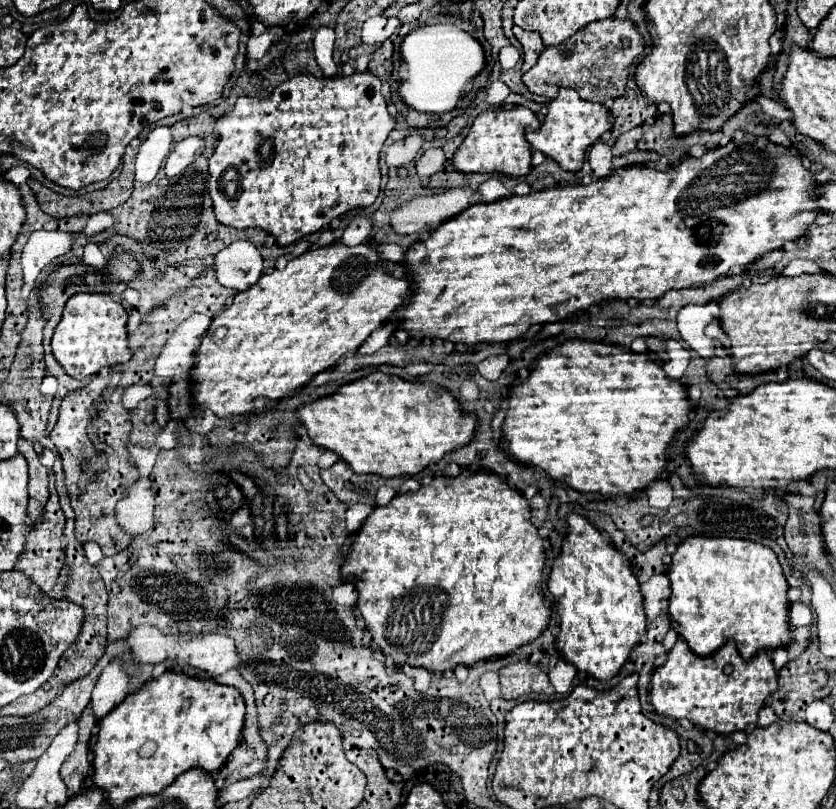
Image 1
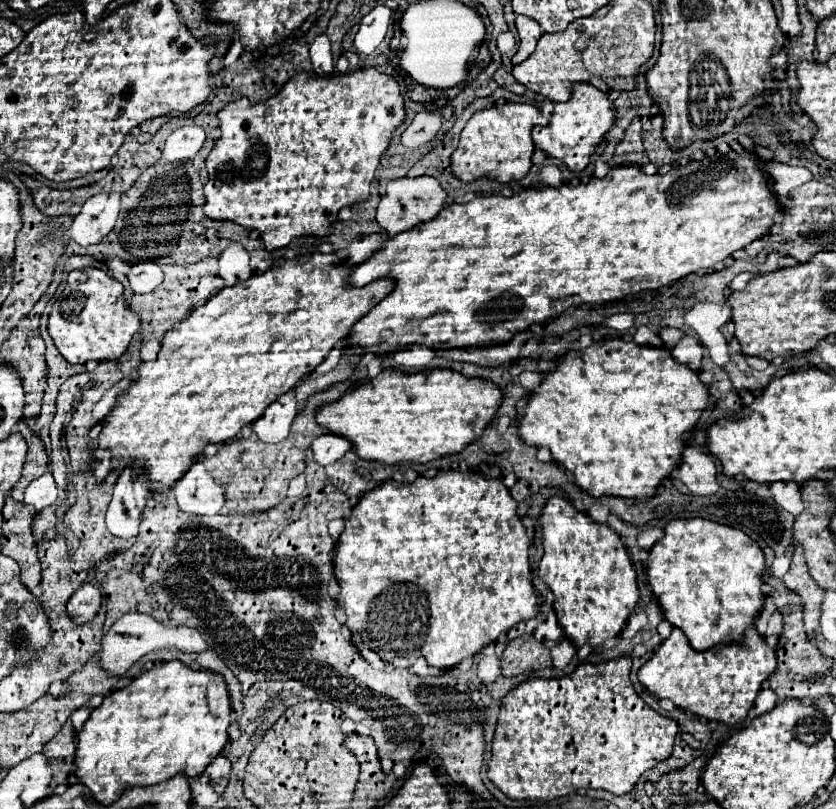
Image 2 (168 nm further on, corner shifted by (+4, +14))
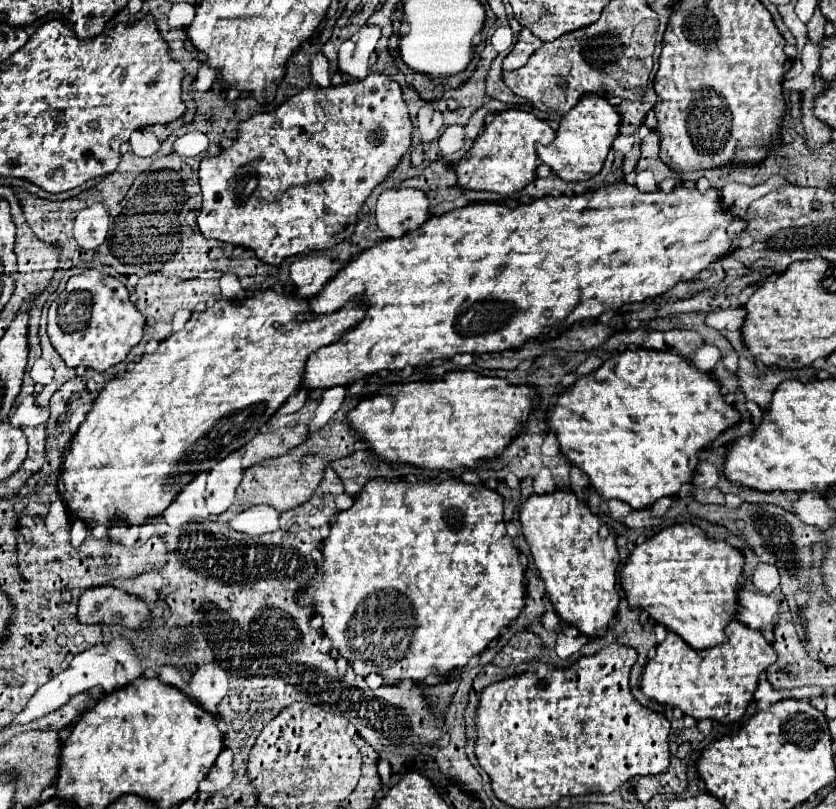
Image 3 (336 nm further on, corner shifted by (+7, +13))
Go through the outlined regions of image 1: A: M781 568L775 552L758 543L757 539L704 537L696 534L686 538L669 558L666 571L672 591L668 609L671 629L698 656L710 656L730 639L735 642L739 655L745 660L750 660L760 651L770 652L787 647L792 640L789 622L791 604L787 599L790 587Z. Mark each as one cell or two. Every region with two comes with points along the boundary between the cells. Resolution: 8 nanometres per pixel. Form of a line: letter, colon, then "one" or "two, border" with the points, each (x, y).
A: one

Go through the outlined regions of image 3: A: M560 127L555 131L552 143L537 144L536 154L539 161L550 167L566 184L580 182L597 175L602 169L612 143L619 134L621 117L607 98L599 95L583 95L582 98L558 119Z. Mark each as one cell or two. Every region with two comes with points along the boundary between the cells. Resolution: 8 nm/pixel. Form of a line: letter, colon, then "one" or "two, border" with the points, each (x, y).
A: one

